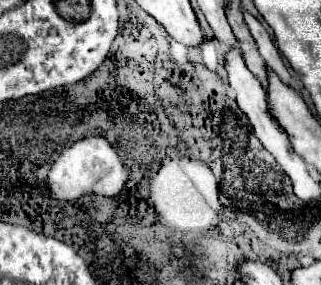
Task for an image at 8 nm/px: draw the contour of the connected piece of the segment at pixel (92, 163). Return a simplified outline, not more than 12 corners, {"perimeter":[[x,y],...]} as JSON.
{"perimeter":[[103,137],[63,151],[49,171],[51,195],[115,197],[127,181]]}

